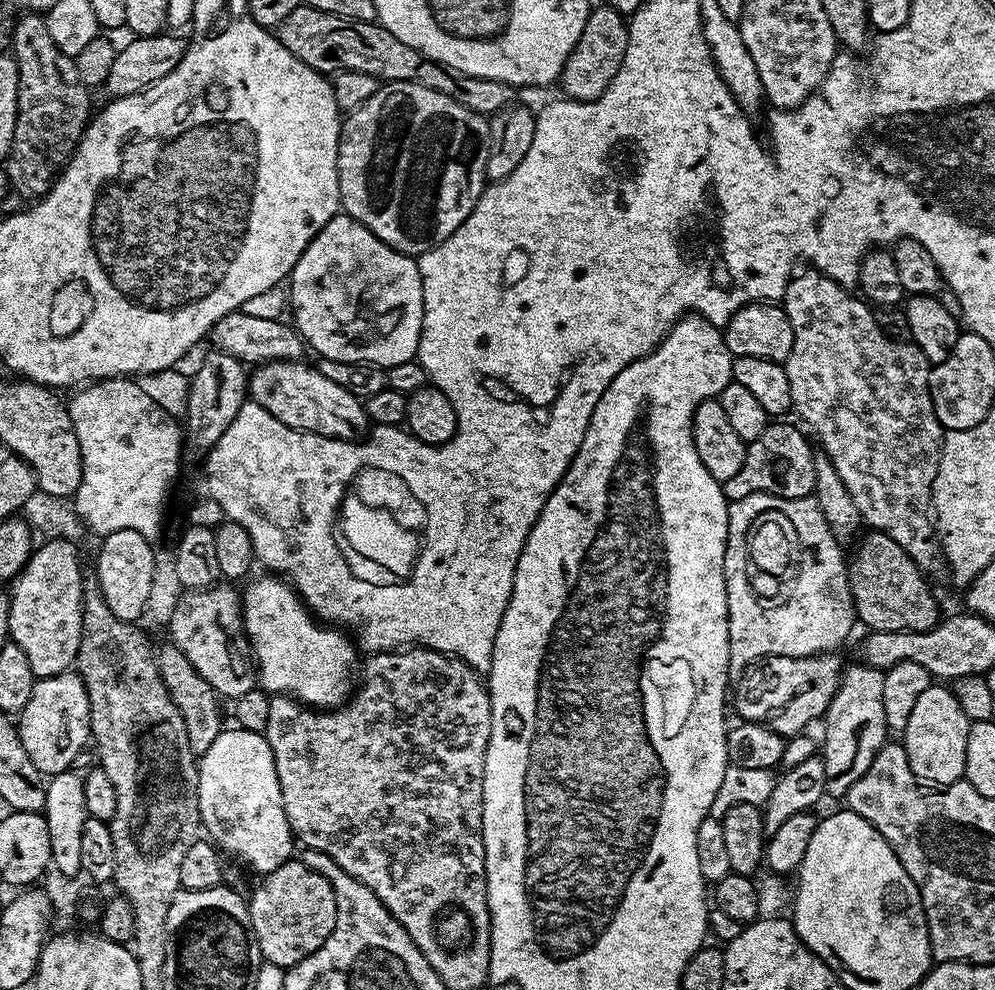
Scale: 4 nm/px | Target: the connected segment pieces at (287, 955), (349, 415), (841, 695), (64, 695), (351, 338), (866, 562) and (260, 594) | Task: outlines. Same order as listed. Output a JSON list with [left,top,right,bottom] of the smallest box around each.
[[248,858,336,970],[248,360,370,441],[822,662,890,797],[18,670,92,774],[290,214,424,369],[848,530,940,632],[242,574,357,710]]

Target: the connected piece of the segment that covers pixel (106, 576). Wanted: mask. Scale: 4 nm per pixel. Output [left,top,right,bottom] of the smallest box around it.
[94,530,156,621]

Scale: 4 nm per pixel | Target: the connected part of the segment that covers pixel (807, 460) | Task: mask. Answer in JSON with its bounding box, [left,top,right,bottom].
[722,422,817,502]

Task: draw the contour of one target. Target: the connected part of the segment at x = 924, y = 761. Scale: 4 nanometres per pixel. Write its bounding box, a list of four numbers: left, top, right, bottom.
[902,686,970,786]

